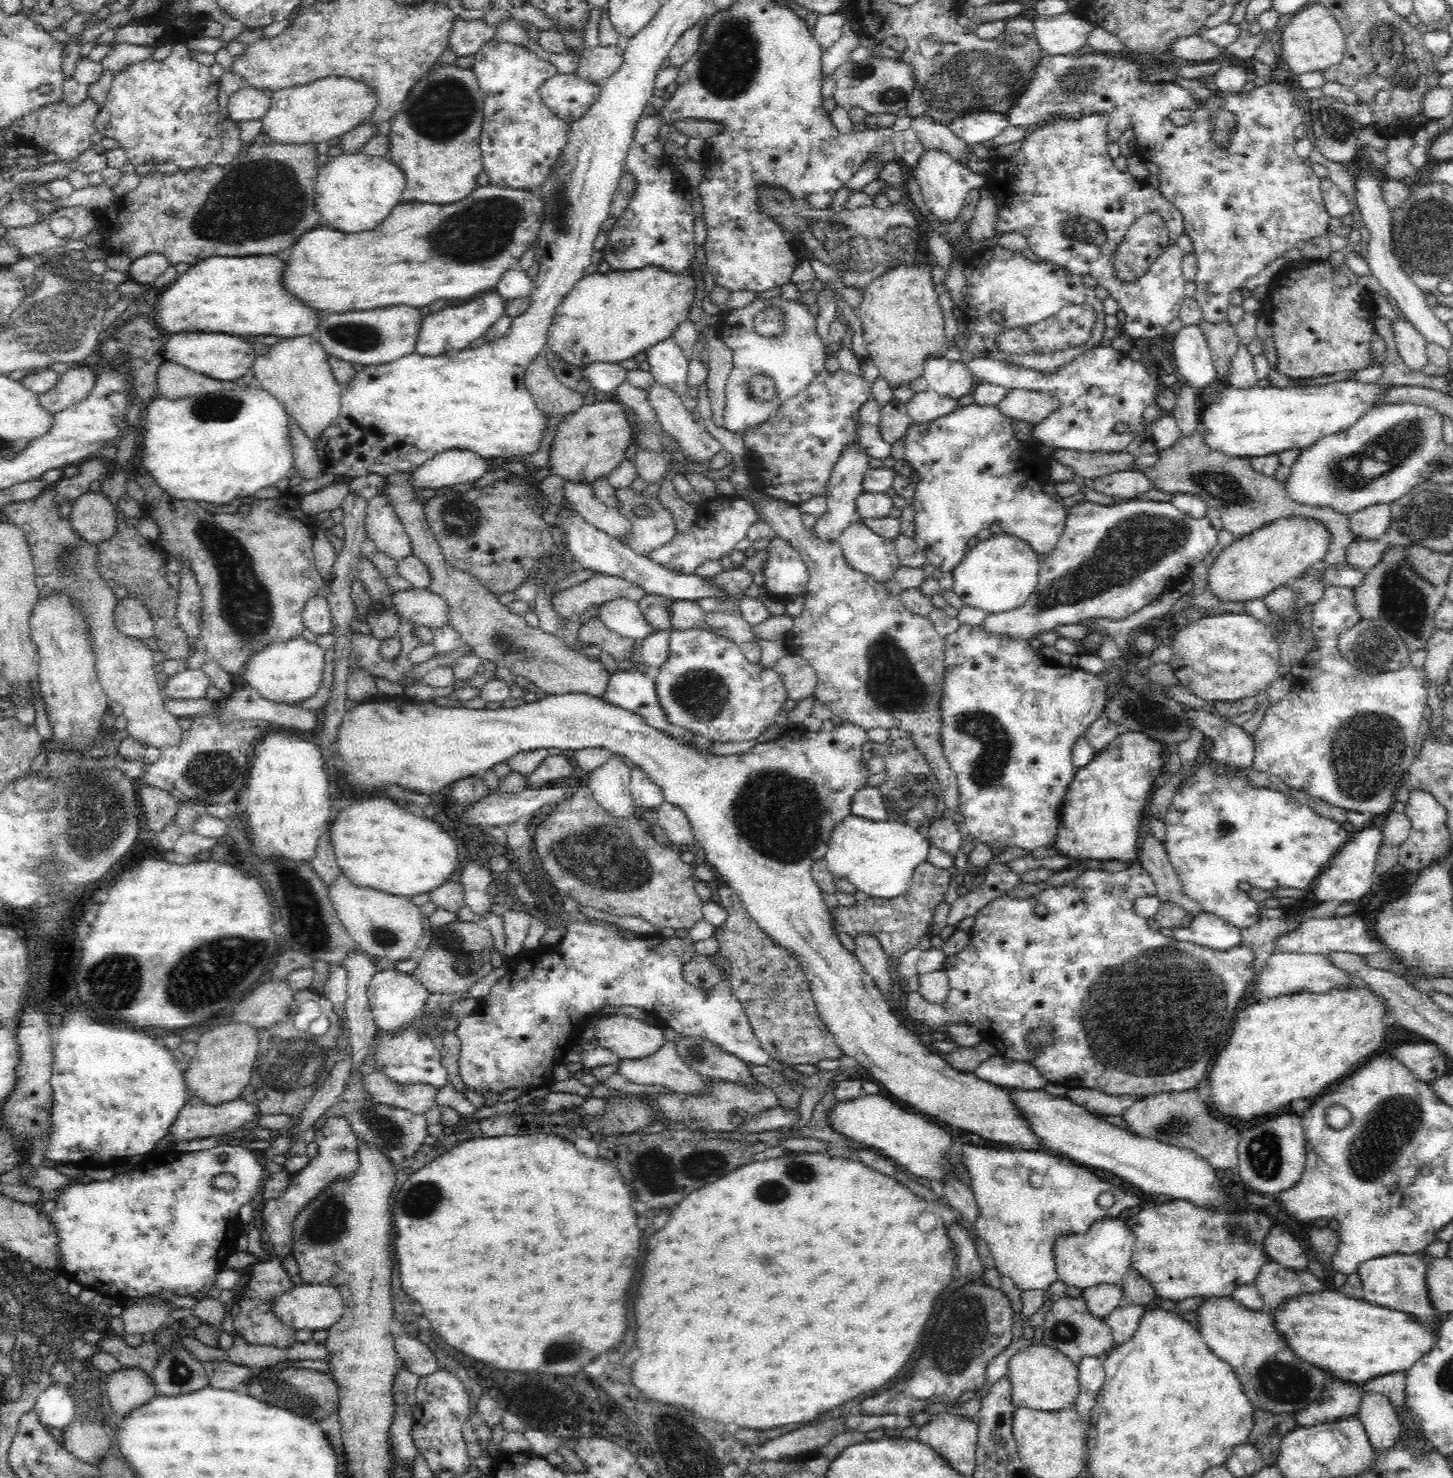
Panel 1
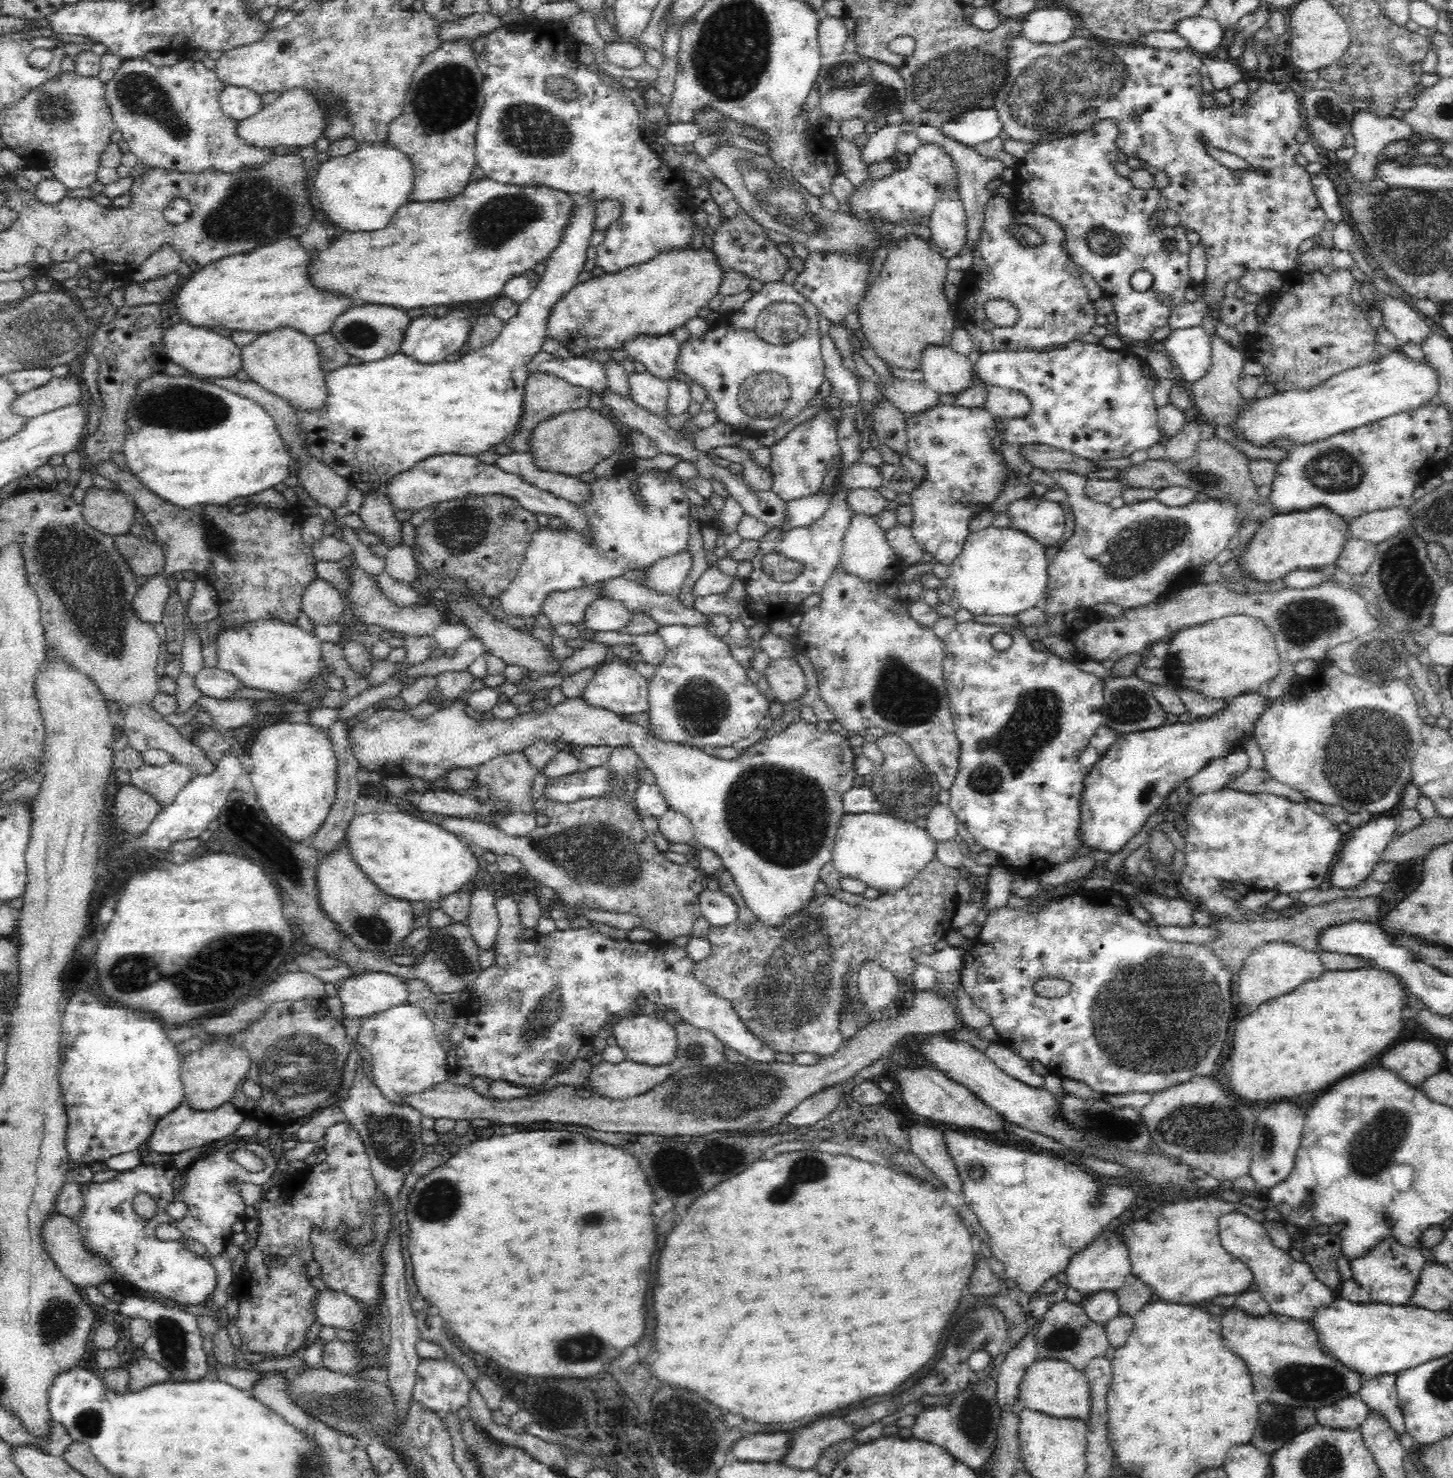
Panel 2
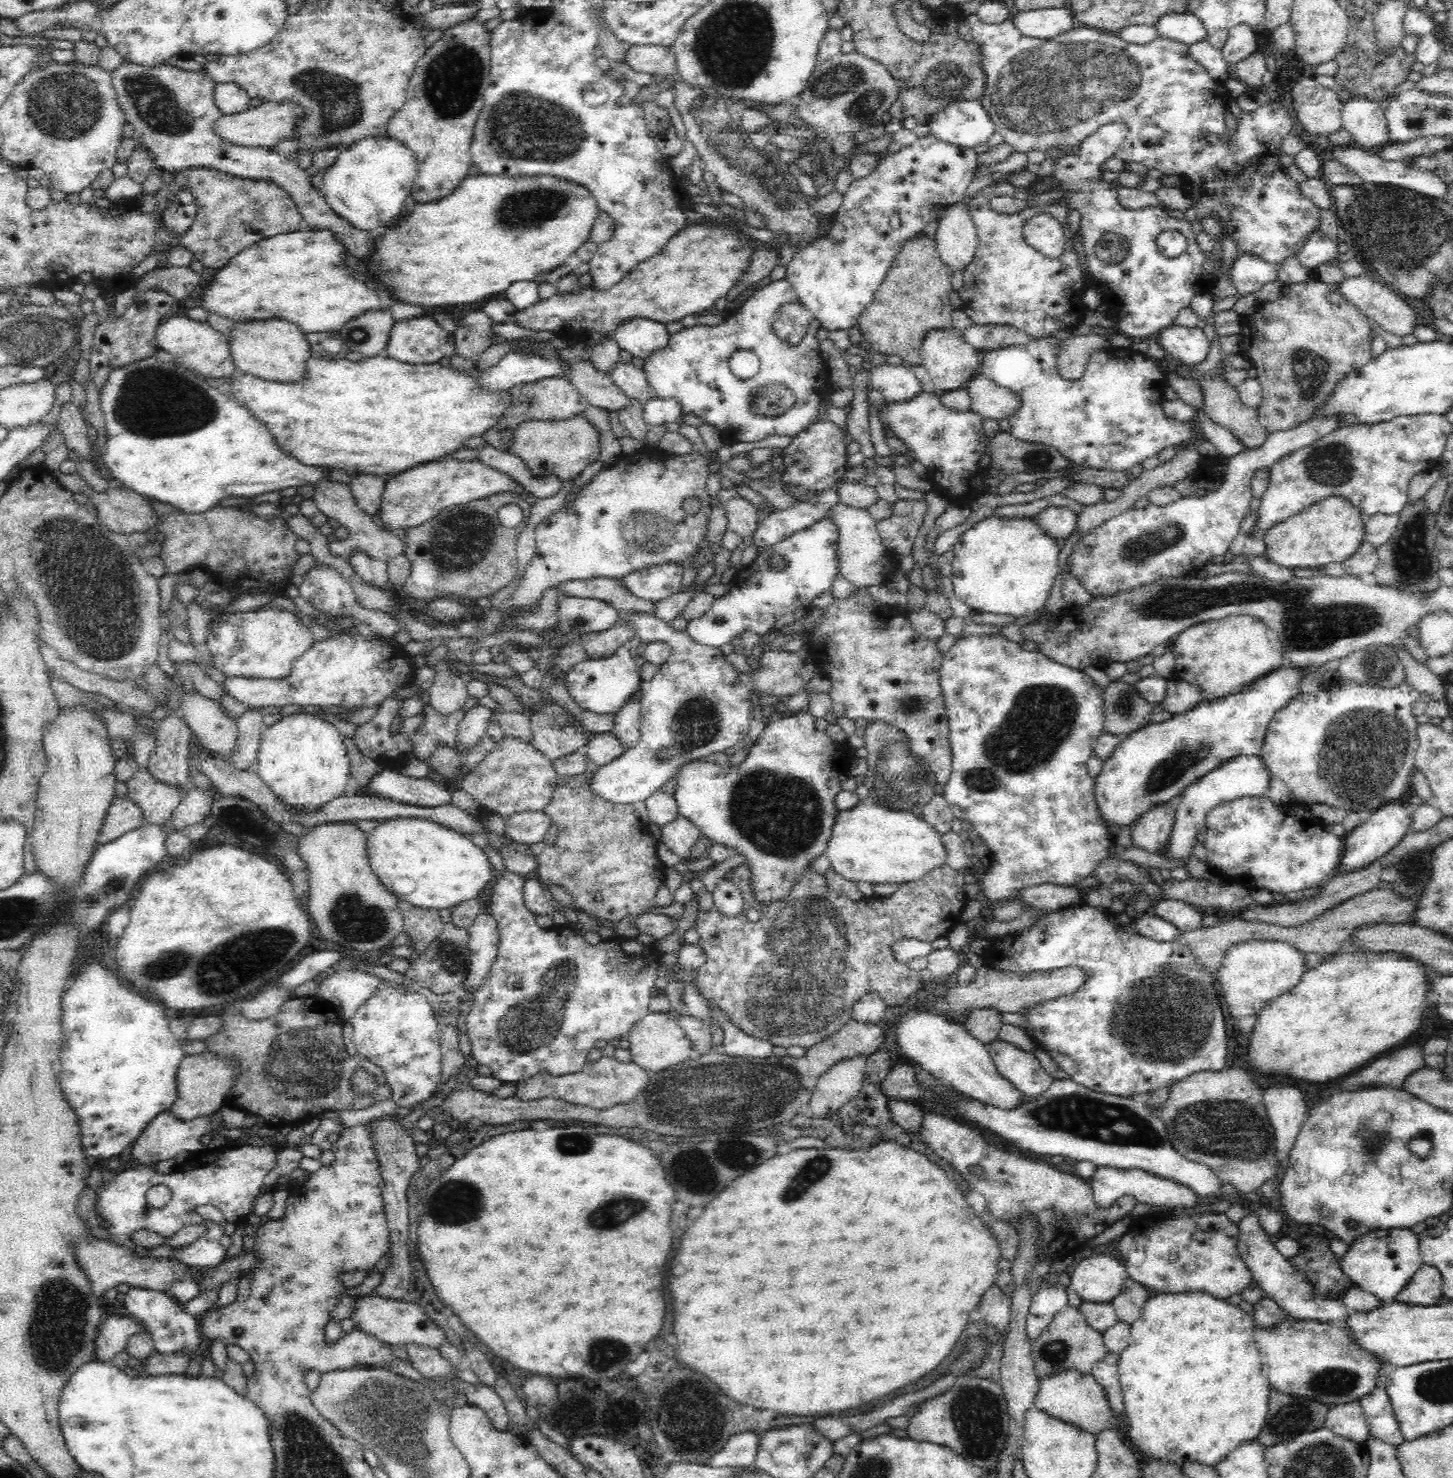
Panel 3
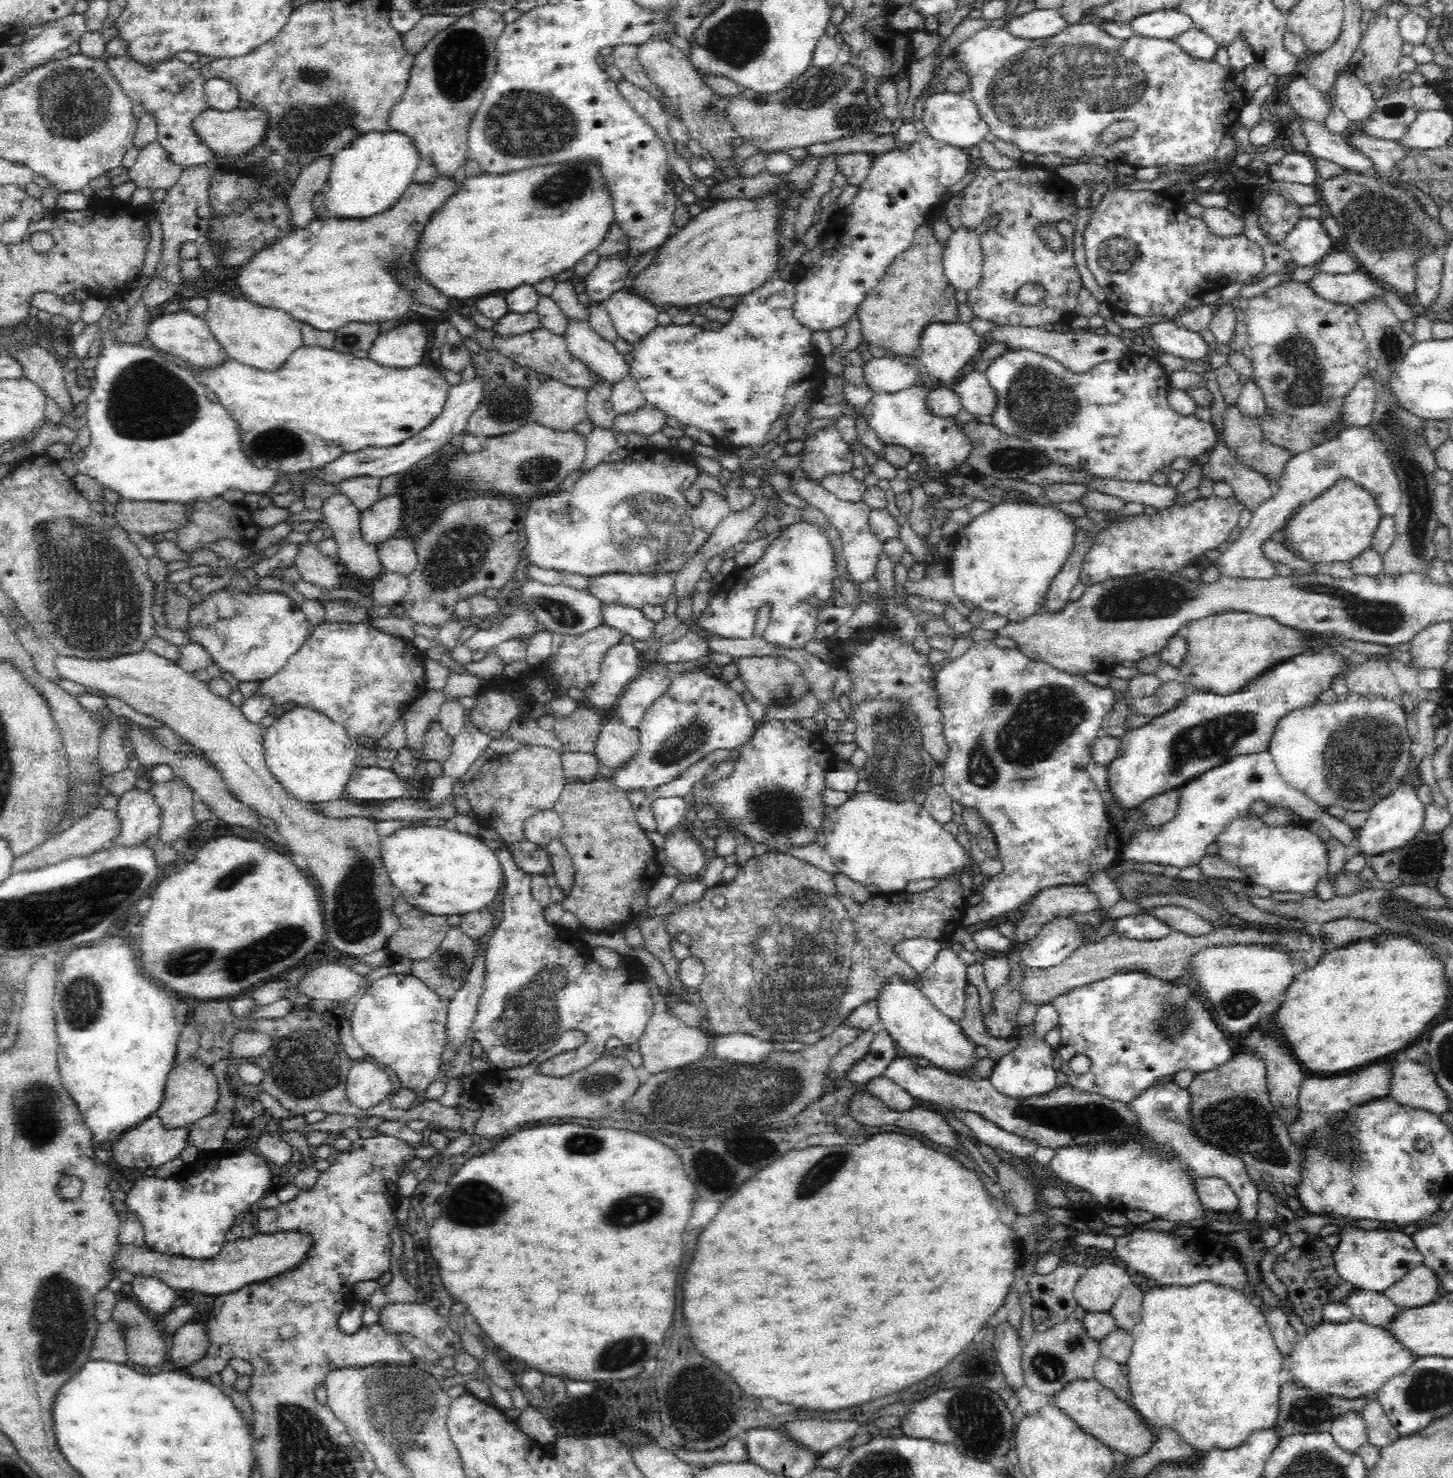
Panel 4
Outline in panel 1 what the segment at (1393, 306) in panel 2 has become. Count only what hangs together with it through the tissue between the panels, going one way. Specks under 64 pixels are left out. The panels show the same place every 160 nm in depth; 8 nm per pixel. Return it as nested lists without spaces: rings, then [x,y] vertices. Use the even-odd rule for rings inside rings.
[[[1399,318],[1393,322],[1392,330],[1396,350],[1398,350],[1404,366],[1412,372],[1420,372],[1426,364],[1430,363],[1425,349],[1424,337],[1411,322]]]

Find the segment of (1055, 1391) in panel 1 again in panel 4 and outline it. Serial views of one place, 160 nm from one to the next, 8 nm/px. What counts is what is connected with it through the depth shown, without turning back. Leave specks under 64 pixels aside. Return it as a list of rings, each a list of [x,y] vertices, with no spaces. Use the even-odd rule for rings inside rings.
[[[1076,1379],[1070,1381],[1060,1392],[1049,1398],[1054,1407],[1068,1417],[1082,1431],[1094,1436],[1101,1444],[1108,1446],[1112,1451],[1118,1452],[1122,1457],[1140,1457],[1150,1452],[1154,1444],[1153,1431],[1134,1411],[1129,1401],[1120,1400],[1116,1393],[1104,1388],[1098,1379]]]

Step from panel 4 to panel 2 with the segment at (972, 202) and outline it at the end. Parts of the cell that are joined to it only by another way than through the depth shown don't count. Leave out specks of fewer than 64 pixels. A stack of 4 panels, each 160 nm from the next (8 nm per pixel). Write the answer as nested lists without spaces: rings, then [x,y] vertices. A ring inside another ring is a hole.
[[[994,196],[986,204],[984,222],[982,222],[980,238],[972,250],[974,263],[966,271],[965,277],[958,284],[957,299],[950,303],[955,329],[964,329],[969,337],[969,350],[976,350],[980,354],[990,352],[1054,352],[1062,350],[1074,340],[1080,340],[1082,334],[1090,332],[1096,326],[1096,308],[1090,299],[1088,290],[1082,283],[1082,270],[1070,262],[1068,255],[1061,248],[1061,230],[1057,222],[1053,222],[1039,214],[1023,214],[1015,210],[1015,203],[1002,196]],[[1015,220],[1016,226],[1026,223],[1034,228],[1046,243],[1041,248],[1027,248],[1008,231],[1010,222]],[[989,300],[1007,300],[1019,312],[1018,322],[1014,326],[1000,328],[988,320],[984,307]]]

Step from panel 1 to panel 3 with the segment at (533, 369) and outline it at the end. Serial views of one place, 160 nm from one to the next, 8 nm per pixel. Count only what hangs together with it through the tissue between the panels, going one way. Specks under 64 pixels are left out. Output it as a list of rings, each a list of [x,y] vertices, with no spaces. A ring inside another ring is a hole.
[[[562,377],[539,378],[534,382],[517,384],[510,389],[512,404],[510,408],[494,428],[490,428],[486,434],[482,434],[485,442],[493,448],[508,451],[512,438],[516,434],[516,428],[522,423],[532,420],[564,420],[571,416],[581,415],[589,407],[589,402],[578,392],[570,380]]]

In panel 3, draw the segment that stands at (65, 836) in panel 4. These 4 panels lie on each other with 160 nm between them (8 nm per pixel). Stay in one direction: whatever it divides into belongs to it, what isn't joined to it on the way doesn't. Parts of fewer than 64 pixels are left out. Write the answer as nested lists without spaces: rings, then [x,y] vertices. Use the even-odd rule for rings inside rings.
[[[115,796],[112,799],[110,808],[106,812],[104,826],[100,830],[98,844],[109,843],[120,838],[123,834],[138,828],[144,822],[144,811],[140,805],[134,803],[132,797]]]

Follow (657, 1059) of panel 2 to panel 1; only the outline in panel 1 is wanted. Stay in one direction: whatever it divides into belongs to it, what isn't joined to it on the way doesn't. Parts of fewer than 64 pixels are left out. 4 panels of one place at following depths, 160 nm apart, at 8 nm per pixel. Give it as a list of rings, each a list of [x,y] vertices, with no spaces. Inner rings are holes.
[[[625,1014],[610,1015],[605,1020],[600,1020],[594,1026],[594,1039],[598,1040],[602,1048],[610,1049],[619,1060],[638,1060],[640,1057],[648,1056],[656,1052],[656,1049],[666,1041],[661,1025],[641,1021]]]

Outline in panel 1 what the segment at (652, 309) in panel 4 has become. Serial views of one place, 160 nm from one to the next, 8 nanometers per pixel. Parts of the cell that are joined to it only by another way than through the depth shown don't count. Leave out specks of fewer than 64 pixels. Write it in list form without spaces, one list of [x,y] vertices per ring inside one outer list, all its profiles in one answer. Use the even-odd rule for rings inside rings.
[[[670,337],[645,351],[650,373],[656,382],[677,394],[680,399],[689,396],[688,388],[689,360],[684,351]]]

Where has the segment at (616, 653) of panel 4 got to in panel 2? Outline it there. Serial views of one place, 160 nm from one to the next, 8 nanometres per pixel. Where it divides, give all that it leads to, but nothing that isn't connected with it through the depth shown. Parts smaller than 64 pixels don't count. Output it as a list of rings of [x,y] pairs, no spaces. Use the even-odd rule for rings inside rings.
[[[609,661],[594,668],[594,676],[584,688],[582,697],[598,708],[612,709],[618,714],[644,714],[650,710],[648,701],[648,679],[636,671],[632,662]]]

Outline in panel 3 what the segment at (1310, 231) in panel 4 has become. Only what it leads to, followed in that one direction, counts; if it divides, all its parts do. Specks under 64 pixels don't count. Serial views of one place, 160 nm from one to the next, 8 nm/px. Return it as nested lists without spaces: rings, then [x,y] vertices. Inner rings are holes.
[[[1316,230],[1314,234],[1308,234],[1303,239],[1300,249],[1295,251],[1294,256],[1299,259],[1304,268],[1315,270],[1320,265],[1325,265],[1330,260],[1338,258],[1340,252],[1337,242],[1333,241],[1322,231]]]

